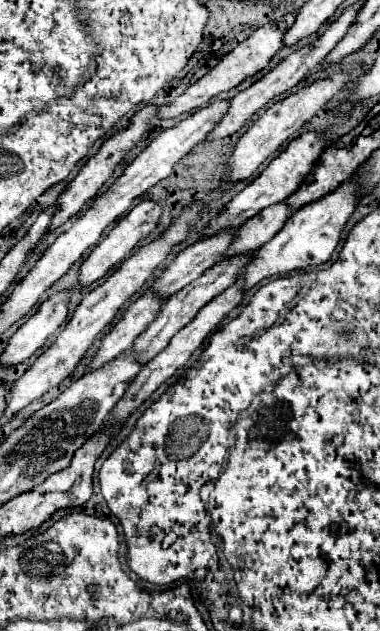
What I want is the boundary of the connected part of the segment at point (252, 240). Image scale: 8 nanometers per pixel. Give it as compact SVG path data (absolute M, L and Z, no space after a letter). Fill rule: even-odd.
M274 204L262 210L258 216L250 218L238 232L238 242L226 250L226 258L230 254L250 254L268 240L274 238L274 234L284 226L284 222L290 218L292 210L288 204Z

